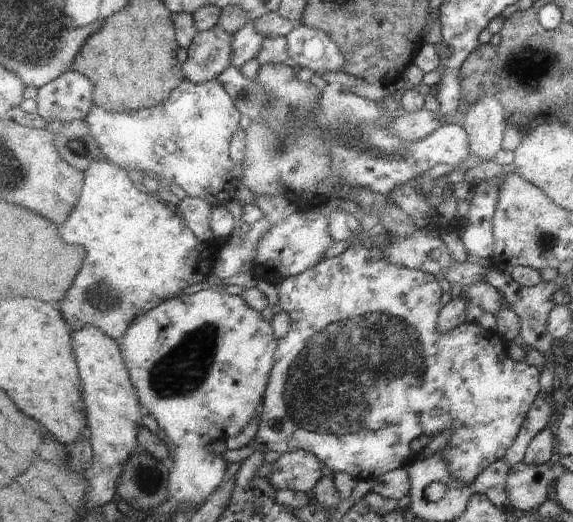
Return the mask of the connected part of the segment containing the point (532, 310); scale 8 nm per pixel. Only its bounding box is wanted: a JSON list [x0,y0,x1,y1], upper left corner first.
[485,265,556,346]

